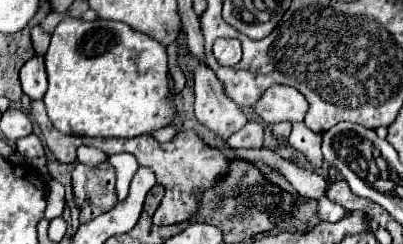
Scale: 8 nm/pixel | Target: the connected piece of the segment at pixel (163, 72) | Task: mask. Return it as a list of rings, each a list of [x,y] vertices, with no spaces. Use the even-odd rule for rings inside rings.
[[[65,16],[55,32],[51,34],[51,44],[45,54],[45,68],[49,78],[49,88],[43,96],[49,120],[61,134],[69,136],[115,136],[115,138],[135,138],[147,134],[155,128],[167,126],[173,118],[173,104],[167,100],[167,52],[165,46],[153,42],[153,38],[135,32],[123,22],[95,20],[83,22],[73,16]]]

